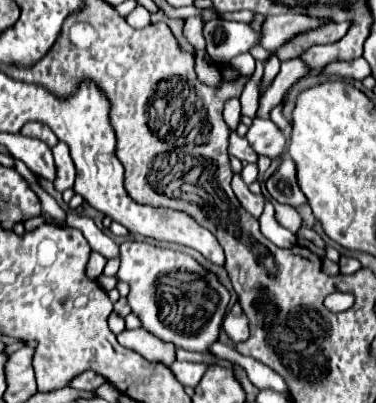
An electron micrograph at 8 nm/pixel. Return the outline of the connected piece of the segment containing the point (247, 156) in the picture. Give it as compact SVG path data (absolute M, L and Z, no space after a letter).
M231 132L231 140L229 140L229 154L237 156L241 162L251 162L255 164L257 162L257 154L249 148L247 140L237 136L237 132Z

